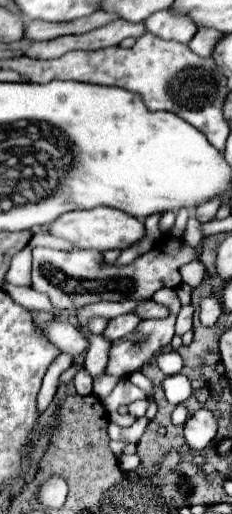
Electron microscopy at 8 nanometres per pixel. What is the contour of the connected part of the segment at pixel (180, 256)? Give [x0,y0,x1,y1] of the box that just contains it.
[32,236,198,310]

